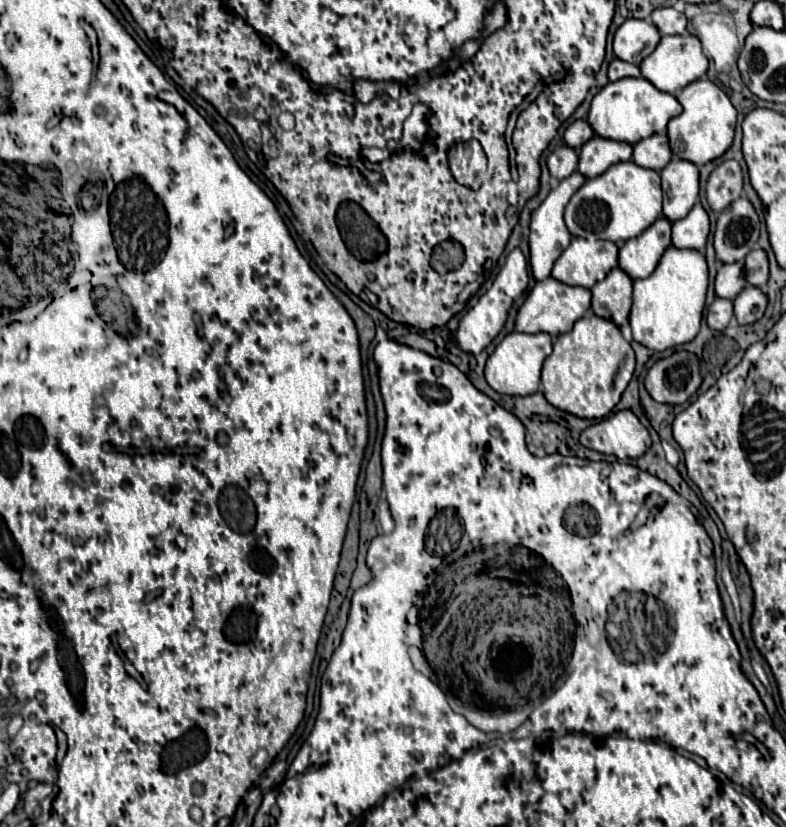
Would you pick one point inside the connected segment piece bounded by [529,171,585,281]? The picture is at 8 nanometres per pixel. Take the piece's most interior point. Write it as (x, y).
(549, 237)

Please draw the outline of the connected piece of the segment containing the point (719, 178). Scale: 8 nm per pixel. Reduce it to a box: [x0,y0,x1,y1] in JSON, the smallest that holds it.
[707,161,743,213]

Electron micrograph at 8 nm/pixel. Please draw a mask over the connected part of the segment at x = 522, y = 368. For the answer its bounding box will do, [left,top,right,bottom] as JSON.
[485,333,551,395]

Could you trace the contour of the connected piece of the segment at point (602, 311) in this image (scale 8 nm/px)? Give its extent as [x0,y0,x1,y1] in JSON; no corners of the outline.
[591,267,631,327]

